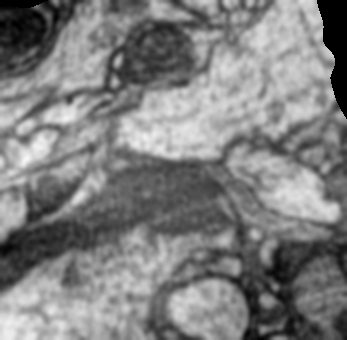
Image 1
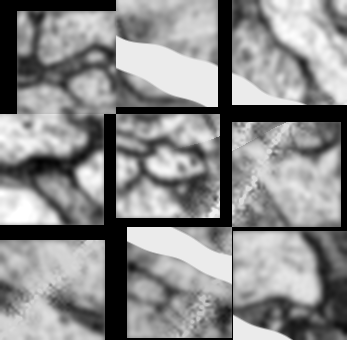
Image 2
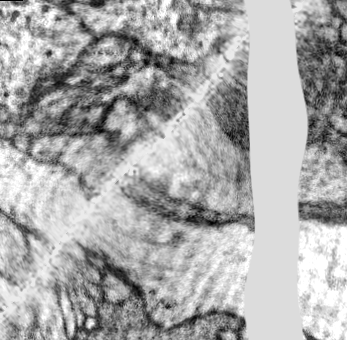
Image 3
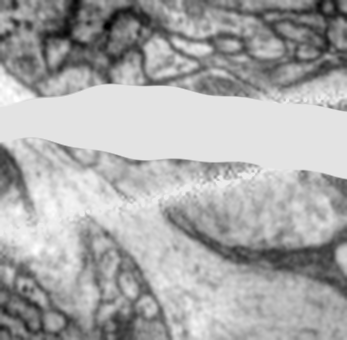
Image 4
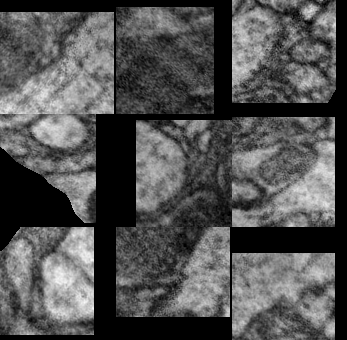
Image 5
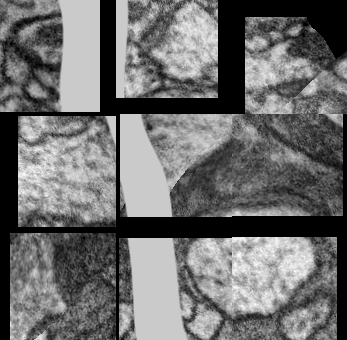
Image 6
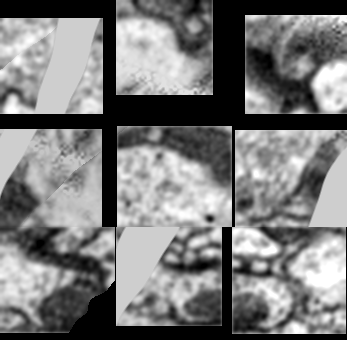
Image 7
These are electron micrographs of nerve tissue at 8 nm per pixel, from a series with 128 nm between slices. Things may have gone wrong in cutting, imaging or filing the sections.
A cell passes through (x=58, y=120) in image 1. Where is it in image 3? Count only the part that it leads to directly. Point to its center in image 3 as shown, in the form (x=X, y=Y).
(x=170, y=103)

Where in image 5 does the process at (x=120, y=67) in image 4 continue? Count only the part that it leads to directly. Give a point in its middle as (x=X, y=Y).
(x=282, y=329)

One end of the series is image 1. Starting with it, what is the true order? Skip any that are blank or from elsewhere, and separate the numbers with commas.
1, 5, 6, 7, 2, 4, 3

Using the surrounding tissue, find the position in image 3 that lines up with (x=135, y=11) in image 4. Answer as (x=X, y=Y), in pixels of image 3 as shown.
(x=121, y=45)

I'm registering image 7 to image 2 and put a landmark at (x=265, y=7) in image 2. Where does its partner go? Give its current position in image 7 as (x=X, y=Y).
(x=251, y=202)

